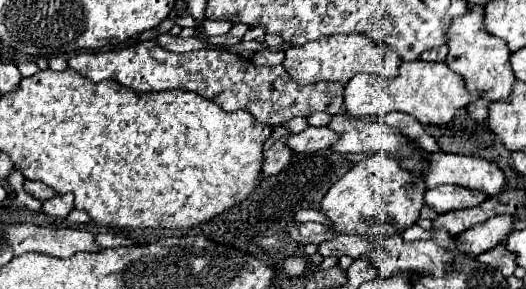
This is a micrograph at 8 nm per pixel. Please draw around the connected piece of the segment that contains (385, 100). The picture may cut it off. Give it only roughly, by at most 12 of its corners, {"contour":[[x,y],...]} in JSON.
{"contour":[[402,63],[398,77],[356,75],[356,117],[402,111],[444,125],[474,95],[446,63]]}

